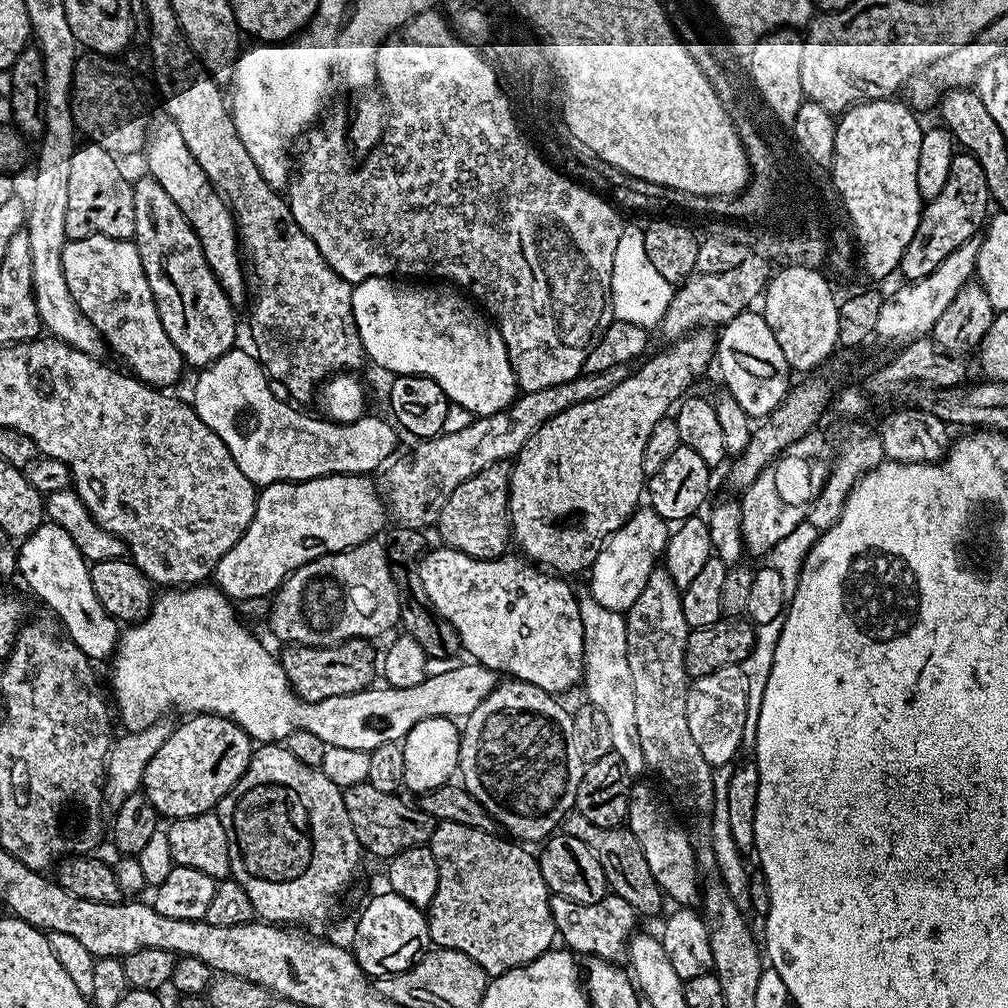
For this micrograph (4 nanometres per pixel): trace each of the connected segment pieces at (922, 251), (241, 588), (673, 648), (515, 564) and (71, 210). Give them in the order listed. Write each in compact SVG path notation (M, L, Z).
M957 151L950 162L950 175L946 177L946 186L942 186L942 194L923 205L918 230L914 230L914 238L910 238L910 246L906 246L900 259L899 275L921 280L928 273L938 270L941 262L950 258L950 254L954 254L962 242L973 239L981 231L980 216L989 215L988 204L990 197L986 174L982 174L978 158L970 152Z
M319 476L313 480L298 480L282 484L266 484L256 497L256 513L242 538L218 562L214 573L215 587L229 600L256 600L259 596L271 597L284 583L284 577L303 564L333 552L345 552L373 539L384 524L384 504L376 493L376 484L367 476Z
M664 570L653 571L651 578L646 582L646 586L642 590L642 594L638 594L638 598L634 602L634 606L628 609L626 619L628 622L628 665L630 666L630 678L634 682L634 718L636 720L636 733L640 739L639 755L644 756L644 760L648 763L648 768L652 772L660 775L662 783L668 787L668 792L681 804L684 808L693 808L696 811L696 832L700 836L707 837L712 831L712 807L716 804L716 781L714 779L713 765L709 764L708 759L702 754L702 750L698 750L698 742L694 742L694 738L690 734L690 726L686 722L686 698L690 687L690 677L688 671L684 668L684 655L686 654L686 642L688 641L689 627L686 618L682 614L682 602L680 601L681 593L678 591L672 580Z
M439 547L433 552L425 551L418 560L423 599L441 621L454 626L461 649L465 653L468 651L475 663L553 694L560 694L581 683L584 674L584 627L580 600L564 581L567 579L533 566L519 555L505 554L499 560L479 560L456 548Z
M84 142L70 158L70 199L66 201L66 228L68 240L91 236L105 236L115 240L132 240L134 226L134 184L124 177L121 161L102 146Z

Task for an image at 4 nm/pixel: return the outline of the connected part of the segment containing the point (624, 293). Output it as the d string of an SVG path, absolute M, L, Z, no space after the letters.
M625 227L620 243L626 247L620 247L614 254L610 312L615 319L622 322L634 322L638 326L652 330L663 320L670 306L674 285L666 278L662 278L662 275L658 274L657 267L650 262L643 238L643 227Z

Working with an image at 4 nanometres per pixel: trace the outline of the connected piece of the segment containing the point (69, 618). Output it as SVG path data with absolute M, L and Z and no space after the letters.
M45 522L34 534L24 537L18 548L18 572L24 575L33 594L53 612L51 615L60 616L59 623L63 631L89 660L108 660L115 653L120 641L121 625L102 606L102 602L98 602L89 561L85 560L78 546L74 546L74 538L70 538L66 530Z

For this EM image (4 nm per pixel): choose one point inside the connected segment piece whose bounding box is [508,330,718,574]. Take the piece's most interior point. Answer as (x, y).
(579, 479)

